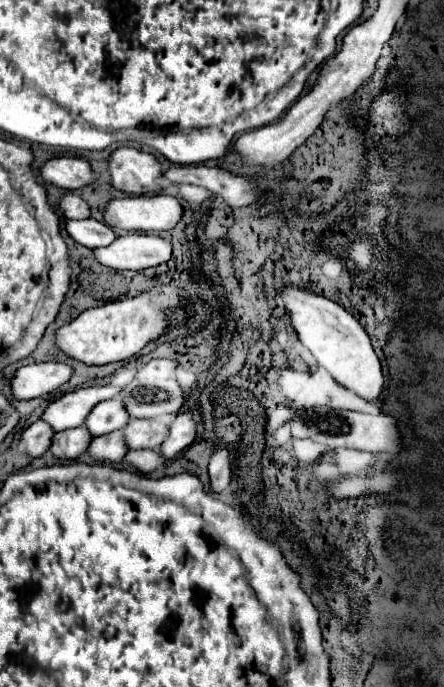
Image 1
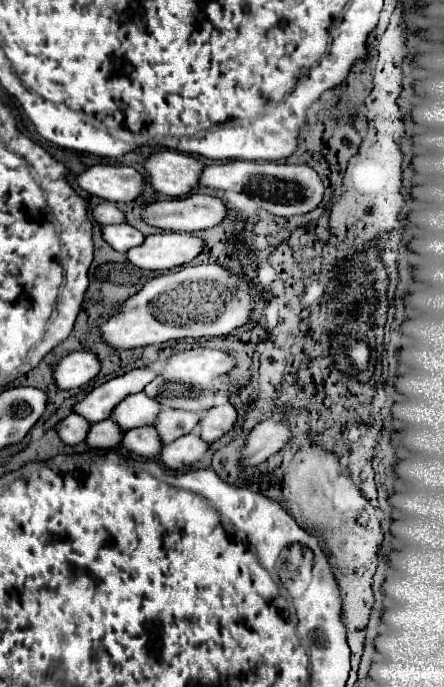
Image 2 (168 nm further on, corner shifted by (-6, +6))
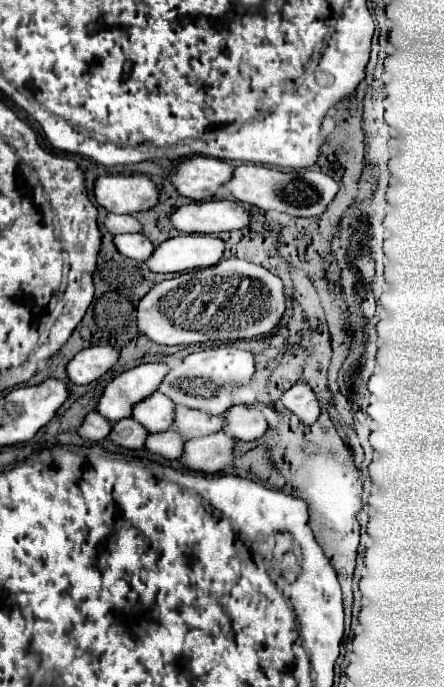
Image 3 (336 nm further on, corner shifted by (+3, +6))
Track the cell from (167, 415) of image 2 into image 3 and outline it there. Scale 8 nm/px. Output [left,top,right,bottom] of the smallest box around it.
[172,406,222,440]

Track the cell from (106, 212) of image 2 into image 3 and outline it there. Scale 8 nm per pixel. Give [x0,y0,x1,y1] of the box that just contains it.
[104,214,140,234]

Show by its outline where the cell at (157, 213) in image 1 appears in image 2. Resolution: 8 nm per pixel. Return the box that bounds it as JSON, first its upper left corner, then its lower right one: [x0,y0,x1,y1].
[143,194,227,232]

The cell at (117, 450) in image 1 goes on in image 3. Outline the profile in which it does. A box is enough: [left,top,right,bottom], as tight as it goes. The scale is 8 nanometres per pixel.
[144,430,182,460]

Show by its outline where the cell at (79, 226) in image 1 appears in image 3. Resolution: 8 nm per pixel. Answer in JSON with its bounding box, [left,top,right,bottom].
[114,234,154,260]

